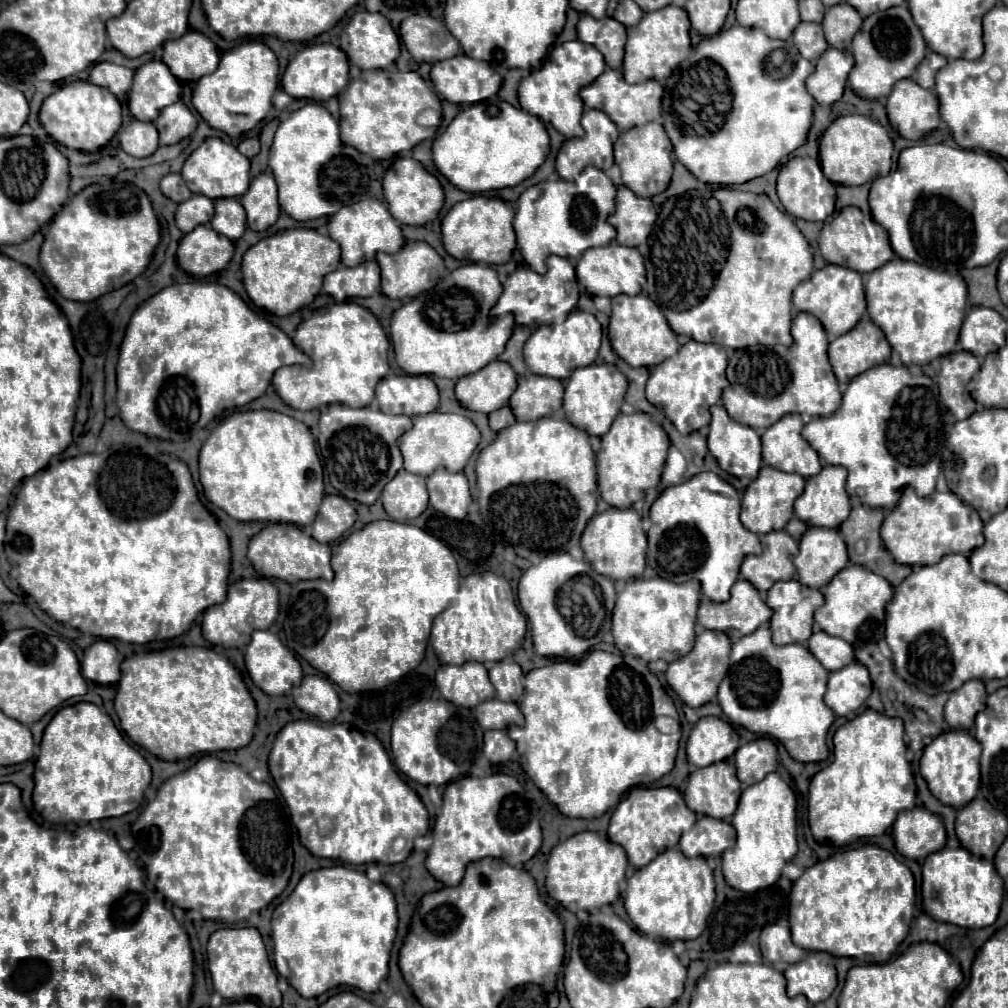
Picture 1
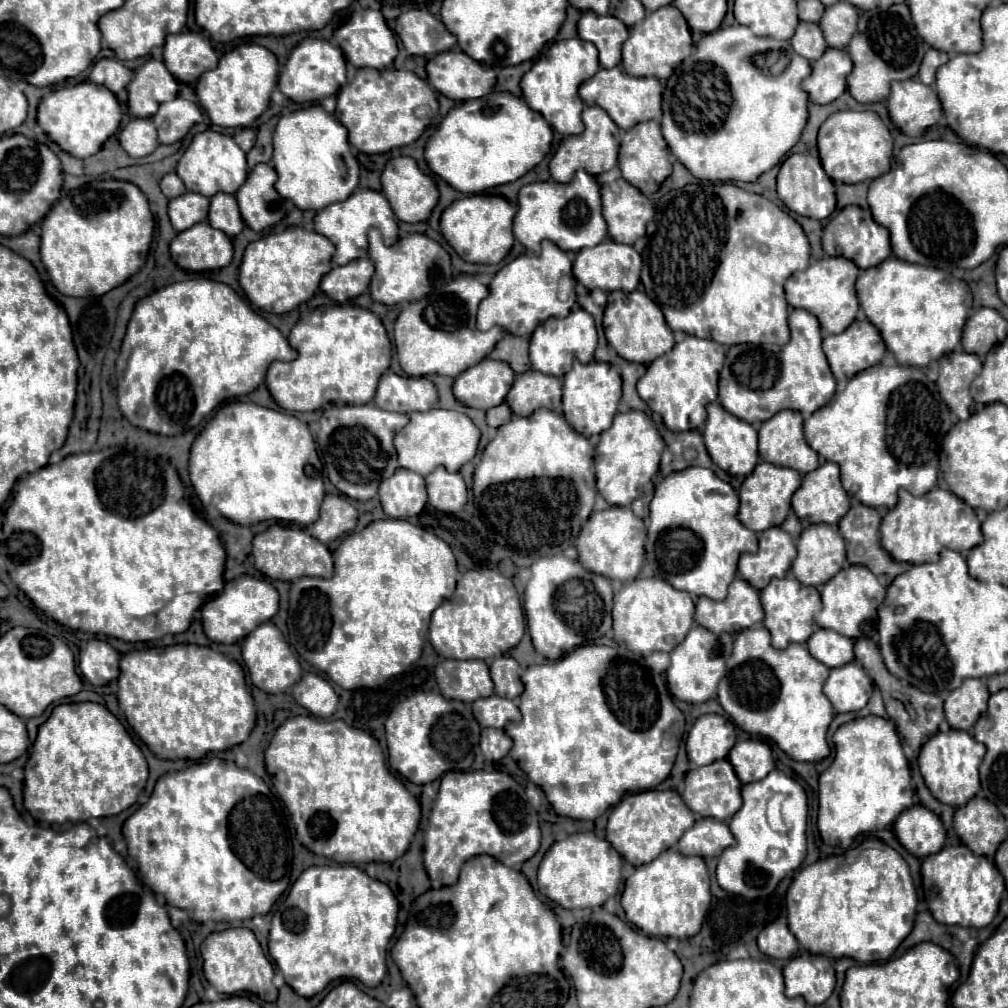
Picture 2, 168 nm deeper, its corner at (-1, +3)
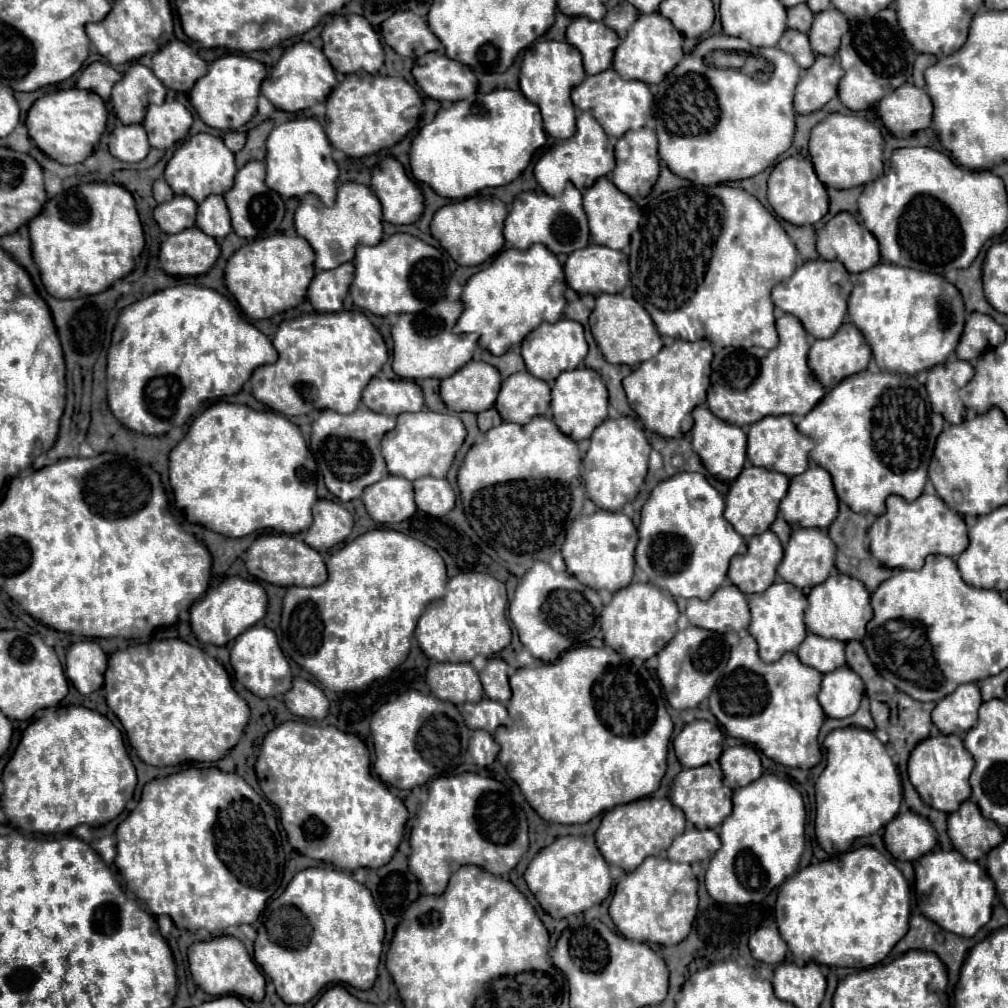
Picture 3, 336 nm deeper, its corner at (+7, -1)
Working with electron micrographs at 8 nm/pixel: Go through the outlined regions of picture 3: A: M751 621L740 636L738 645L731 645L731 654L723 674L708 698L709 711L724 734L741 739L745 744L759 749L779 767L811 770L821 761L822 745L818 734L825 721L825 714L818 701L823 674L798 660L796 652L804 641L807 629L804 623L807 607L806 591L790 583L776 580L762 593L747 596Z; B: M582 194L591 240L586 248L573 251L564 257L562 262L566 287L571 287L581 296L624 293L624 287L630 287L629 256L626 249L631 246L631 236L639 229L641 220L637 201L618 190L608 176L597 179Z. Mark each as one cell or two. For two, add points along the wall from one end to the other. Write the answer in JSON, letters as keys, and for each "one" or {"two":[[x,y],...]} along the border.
{"A":{"two":[[745,633],[755,640],[758,655],[766,662],[777,660],[785,652],[795,652]]},"B":{"two":[[590,243],[603,244],[610,248],[625,251]]}}

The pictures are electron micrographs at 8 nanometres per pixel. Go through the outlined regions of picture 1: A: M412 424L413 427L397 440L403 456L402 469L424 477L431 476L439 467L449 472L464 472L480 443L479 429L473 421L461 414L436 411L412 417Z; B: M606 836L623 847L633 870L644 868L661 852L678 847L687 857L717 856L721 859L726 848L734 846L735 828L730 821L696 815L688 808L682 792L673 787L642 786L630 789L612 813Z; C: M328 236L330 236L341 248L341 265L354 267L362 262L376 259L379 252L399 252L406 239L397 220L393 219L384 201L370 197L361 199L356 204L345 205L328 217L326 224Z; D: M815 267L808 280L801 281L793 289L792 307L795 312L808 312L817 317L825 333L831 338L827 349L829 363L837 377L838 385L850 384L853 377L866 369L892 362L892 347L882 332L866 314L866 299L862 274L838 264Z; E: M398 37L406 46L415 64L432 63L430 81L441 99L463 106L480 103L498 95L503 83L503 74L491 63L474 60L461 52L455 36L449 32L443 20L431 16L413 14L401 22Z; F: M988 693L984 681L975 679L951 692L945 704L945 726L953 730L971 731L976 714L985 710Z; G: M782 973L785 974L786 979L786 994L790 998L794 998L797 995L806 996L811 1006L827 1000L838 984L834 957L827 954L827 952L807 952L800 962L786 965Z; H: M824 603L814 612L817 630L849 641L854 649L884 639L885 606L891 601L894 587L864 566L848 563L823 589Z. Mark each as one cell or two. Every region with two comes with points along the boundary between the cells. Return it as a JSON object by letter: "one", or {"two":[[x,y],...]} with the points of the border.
{"A":"one","B":{"two":[[699,816],[692,826],[680,837],[678,846]]},"C":"one","D":{"two":[[865,315],[846,332],[831,338]]},"E":{"two":[[460,52],[446,59],[432,63]]},"F":"one","G":"one","H":"one"}

